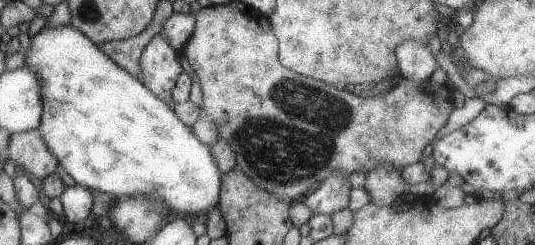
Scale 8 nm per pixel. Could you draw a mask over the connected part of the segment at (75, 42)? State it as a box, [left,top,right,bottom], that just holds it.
[23,25,222,219]

